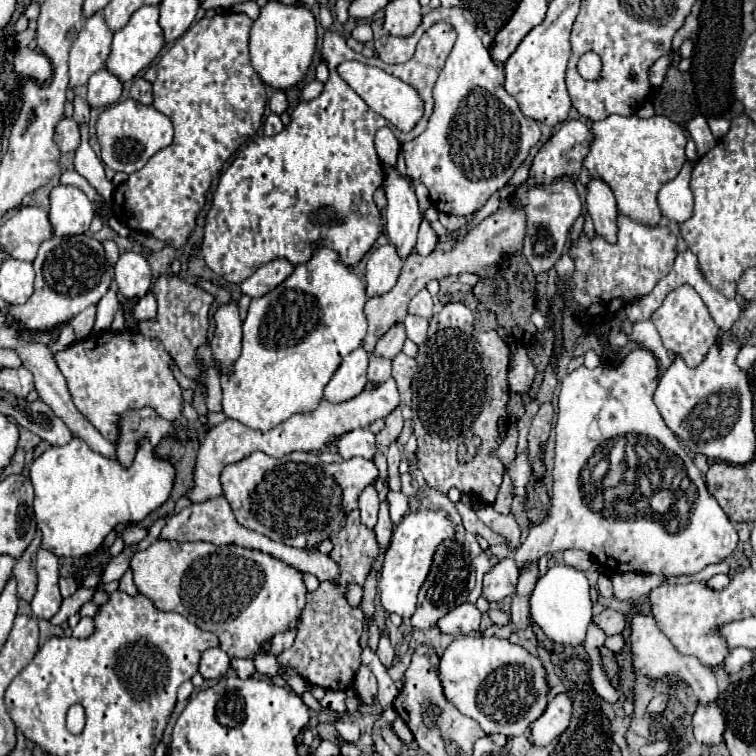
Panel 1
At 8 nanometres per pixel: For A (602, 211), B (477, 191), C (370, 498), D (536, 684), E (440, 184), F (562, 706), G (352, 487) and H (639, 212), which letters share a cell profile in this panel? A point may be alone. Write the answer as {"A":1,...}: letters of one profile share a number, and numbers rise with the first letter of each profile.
{"A":1,"B":2,"C":3,"D":4,"E":2,"F":5,"G":6,"H":7}

